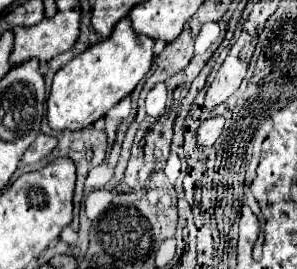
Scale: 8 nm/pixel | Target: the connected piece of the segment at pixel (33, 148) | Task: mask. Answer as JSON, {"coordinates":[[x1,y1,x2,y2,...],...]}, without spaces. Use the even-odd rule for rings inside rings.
{"coordinates":[[39,134,35,138,35,142,25,150,25,154,21,156,21,162,23,164,35,164,39,162,41,158,45,158,51,150,55,148,55,138,53,136,45,136,45,134]]}

